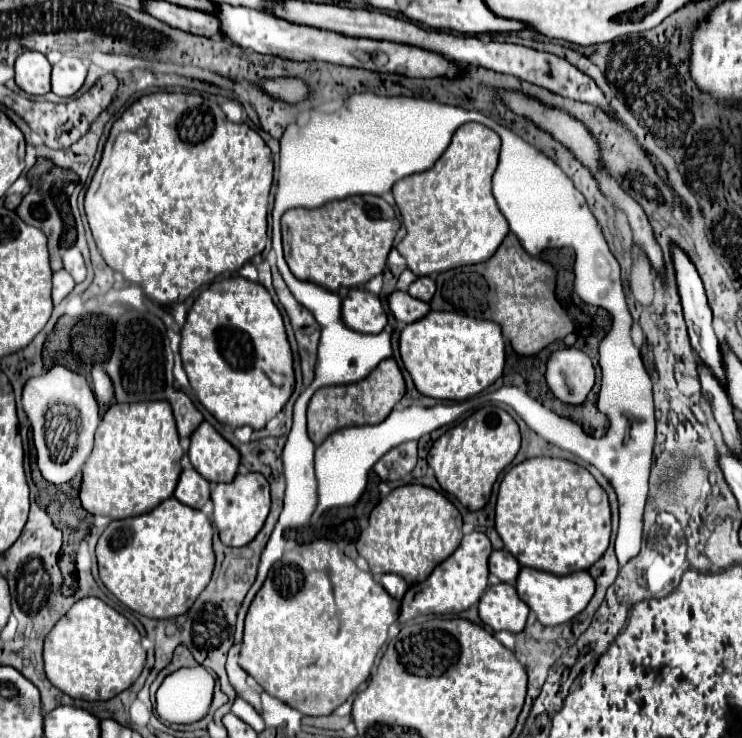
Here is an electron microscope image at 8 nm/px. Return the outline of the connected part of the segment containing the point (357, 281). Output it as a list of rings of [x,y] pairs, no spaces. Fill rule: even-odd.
[[[370,195],[330,201],[318,209],[290,209],[284,213],[282,223],[288,225],[292,235],[288,257],[290,271],[298,279],[318,283],[330,291],[358,287],[380,275],[394,245],[396,229],[400,229],[392,205],[382,197]]]

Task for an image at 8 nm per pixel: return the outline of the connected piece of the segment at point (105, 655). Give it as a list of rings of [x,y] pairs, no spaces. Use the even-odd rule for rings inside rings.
[[[84,597],[48,633],[44,641],[44,663],[50,683],[72,699],[108,701],[140,677],[146,651],[140,645],[140,633],[124,615],[98,597]]]

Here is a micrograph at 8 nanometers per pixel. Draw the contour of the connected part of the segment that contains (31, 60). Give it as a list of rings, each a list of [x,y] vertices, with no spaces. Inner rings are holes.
[[[26,51],[16,59],[16,85],[28,95],[46,95],[50,91],[50,63],[36,51]]]

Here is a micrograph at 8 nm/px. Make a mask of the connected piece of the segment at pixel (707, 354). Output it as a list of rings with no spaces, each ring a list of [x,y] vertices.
[[[674,247],[672,257],[674,257],[674,267],[676,267],[676,277],[678,277],[678,289],[680,289],[680,299],[682,299],[682,307],[684,307],[684,319],[686,319],[686,325],[688,325],[688,335],[690,335],[690,341],[692,341],[692,349],[696,351],[700,363],[706,365],[712,371],[712,375],[718,379],[718,383],[722,387],[726,387],[726,371],[724,371],[720,341],[718,341],[718,337],[716,337],[716,333],[712,329],[712,311],[708,307],[700,275],[692,267],[692,263],[686,259],[684,251],[680,251],[678,247]]]

